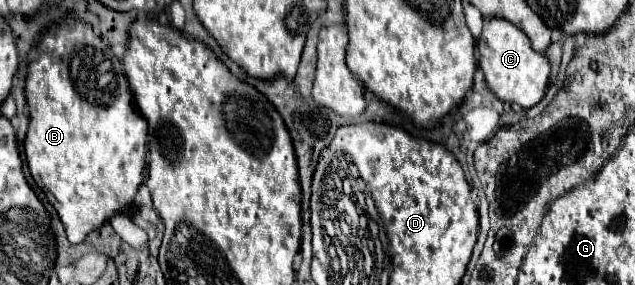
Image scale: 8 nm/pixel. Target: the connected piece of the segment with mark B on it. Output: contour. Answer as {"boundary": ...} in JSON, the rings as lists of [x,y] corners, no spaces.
{"boundary":[[[65,18],[61,26],[57,26],[55,30],[49,30],[43,40],[39,42],[39,56],[35,60],[29,62],[29,72],[27,72],[27,84],[25,84],[25,96],[27,96],[27,104],[29,104],[29,128],[27,128],[27,136],[25,136],[25,156],[27,156],[27,166],[29,172],[33,176],[33,180],[37,182],[37,186],[43,186],[47,192],[51,192],[55,196],[55,200],[59,202],[59,206],[55,206],[67,238],[71,244],[79,244],[87,238],[89,232],[101,228],[105,222],[109,222],[115,214],[123,212],[135,198],[141,182],[143,182],[143,170],[145,170],[145,154],[147,154],[147,120],[141,116],[141,112],[135,108],[131,90],[127,88],[127,78],[125,78],[125,70],[123,64],[117,60],[117,56],[111,52],[111,48],[107,44],[103,44],[103,40],[99,36],[93,36],[93,30],[87,24],[81,22],[73,22],[71,18]]]}

